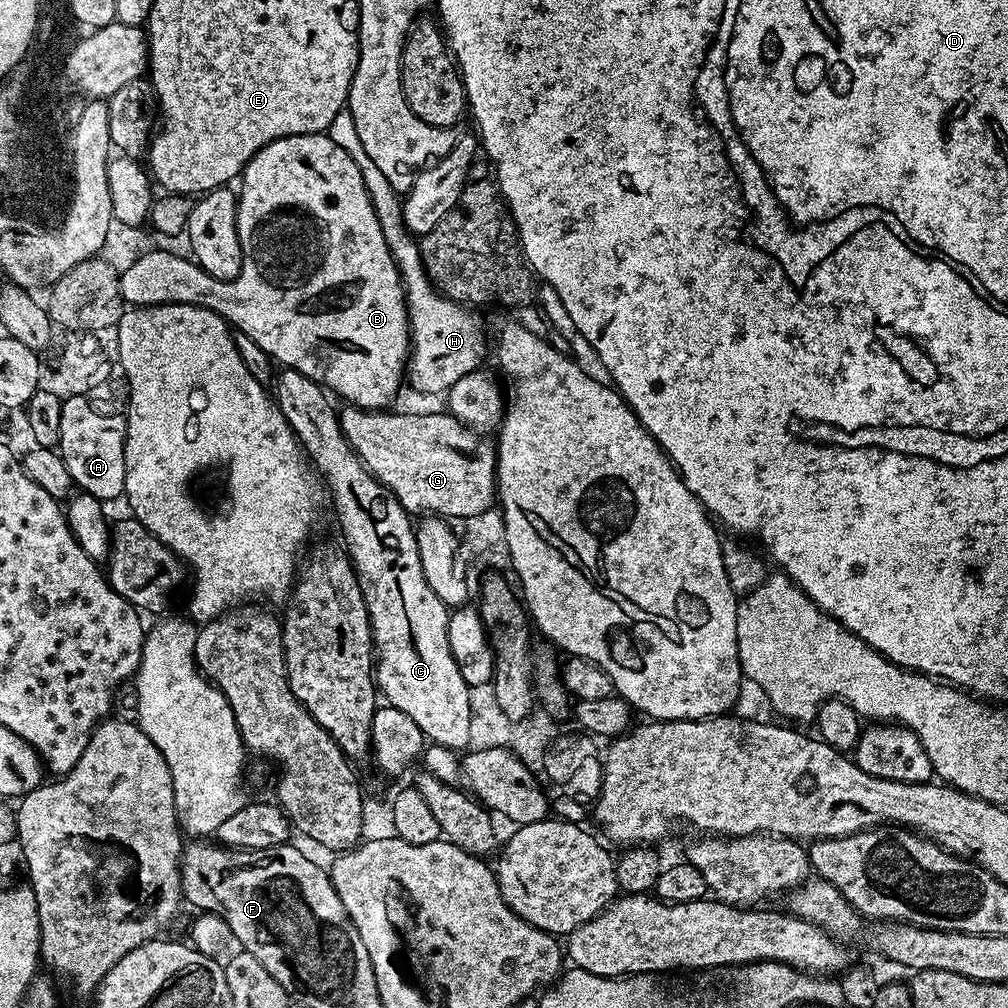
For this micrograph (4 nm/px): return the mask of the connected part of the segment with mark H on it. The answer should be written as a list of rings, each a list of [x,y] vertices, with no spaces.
[[[347,110],[334,114],[334,122],[330,122],[326,133],[350,158],[354,158],[354,166],[358,166],[358,174],[362,174],[362,182],[368,191],[370,202],[376,211],[378,226],[382,230],[382,238],[386,238],[386,246],[398,268],[400,281],[404,287],[404,301],[408,307],[408,339],[410,355],[406,365],[406,380],[419,391],[447,393],[458,378],[463,378],[471,371],[479,369],[484,354],[490,350],[490,336],[484,333],[484,324],[480,321],[479,311],[469,305],[446,297],[432,284],[423,268],[422,254],[417,239],[404,225],[404,205],[401,193],[378,170],[370,154],[362,147],[362,138],[358,138],[358,130],[354,126],[354,118]]]

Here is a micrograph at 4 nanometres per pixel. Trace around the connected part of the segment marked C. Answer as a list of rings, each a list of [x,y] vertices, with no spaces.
[[[281,367],[274,376],[274,399],[280,413],[286,418],[286,422],[292,428],[292,433],[296,435],[296,439],[300,441],[300,447],[306,453],[307,459],[310,461],[311,467],[316,468],[324,475],[324,480],[328,483],[328,488],[332,491],[332,500],[336,503],[336,516],[340,519],[340,528],[344,531],[344,540],[348,543],[346,547],[347,555],[350,557],[352,567],[356,569],[356,576],[360,580],[360,589],[364,595],[364,601],[368,607],[368,617],[372,623],[372,642],[374,645],[374,679],[379,695],[384,696],[389,705],[398,710],[402,710],[402,714],[410,714],[410,718],[414,718],[414,722],[418,722],[418,730],[422,730],[422,734],[433,744],[441,744],[453,750],[464,750],[468,748],[470,742],[470,694],[468,683],[462,678],[462,670],[458,670],[458,662],[454,662],[452,651],[450,650],[450,638],[448,637],[448,618],[450,608],[445,601],[438,598],[438,594],[434,594],[434,590],[430,590],[430,586],[426,582],[426,574],[422,574],[422,558],[418,554],[418,542],[416,541],[416,529],[414,527],[413,517],[408,515],[408,511],[404,509],[398,502],[398,498],[389,488],[384,488],[372,477],[368,469],[358,458],[358,454],[350,446],[350,442],[346,442],[346,438],[342,434],[342,426],[338,415],[337,405],[332,405],[333,401],[326,395],[325,389],[321,388],[310,378],[306,378],[306,374],[298,374],[298,370],[293,368]]]

